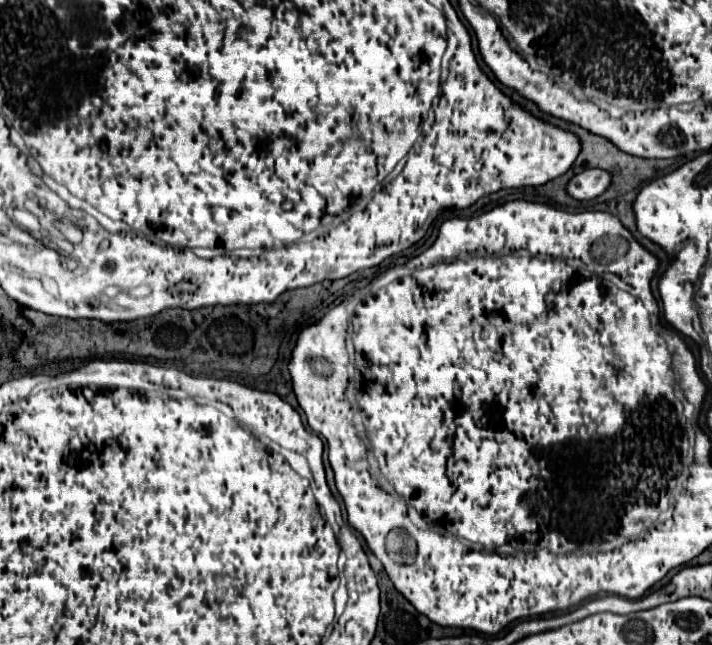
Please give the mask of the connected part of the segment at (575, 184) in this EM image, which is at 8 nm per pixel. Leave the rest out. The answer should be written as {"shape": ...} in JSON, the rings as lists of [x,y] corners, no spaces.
{"shape":[[[591,168],[573,176],[567,186],[567,192],[577,200],[593,200],[599,194],[603,194],[609,186],[611,186],[611,172]]]}

